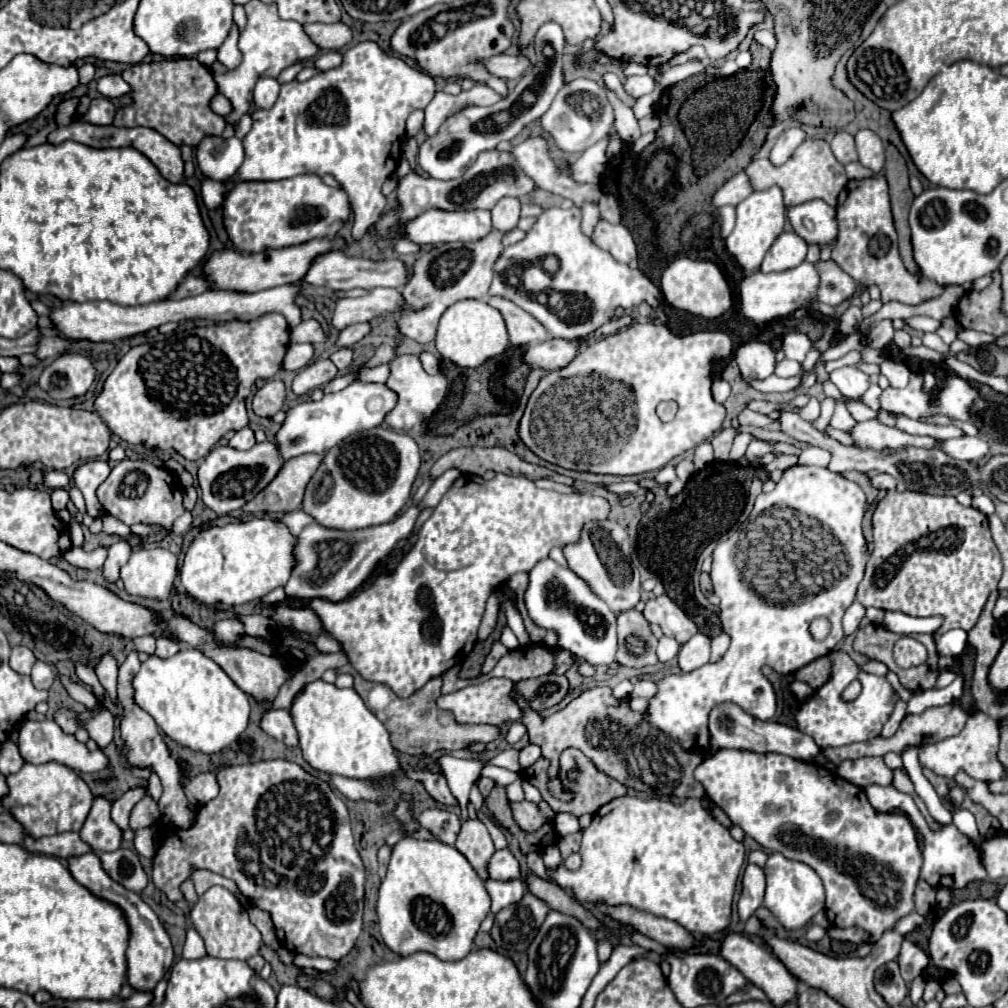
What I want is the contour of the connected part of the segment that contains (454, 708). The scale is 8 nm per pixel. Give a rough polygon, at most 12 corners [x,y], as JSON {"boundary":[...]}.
{"boundary":[[487,679],[449,695],[439,709],[455,721],[499,725],[521,711],[513,681]]}

